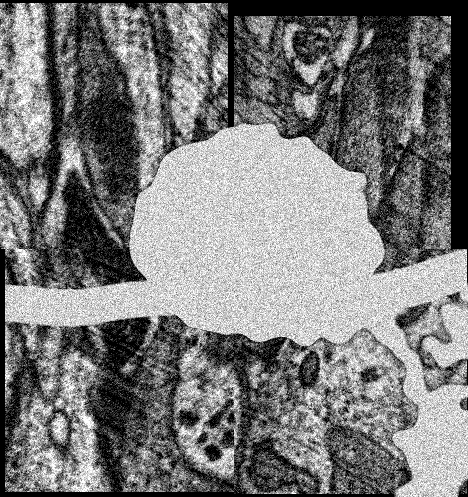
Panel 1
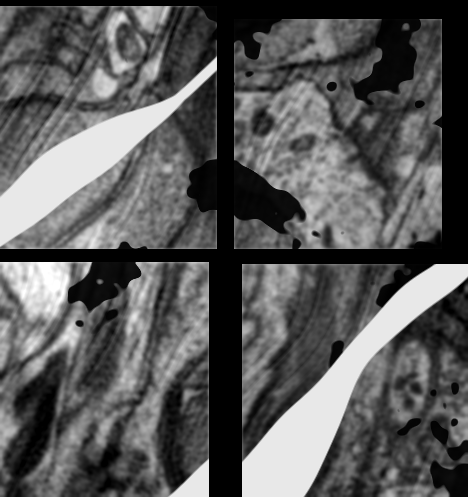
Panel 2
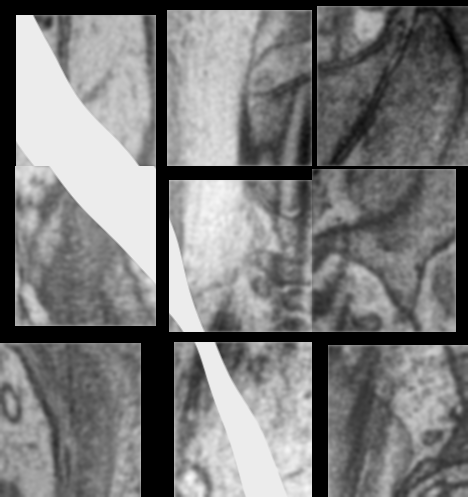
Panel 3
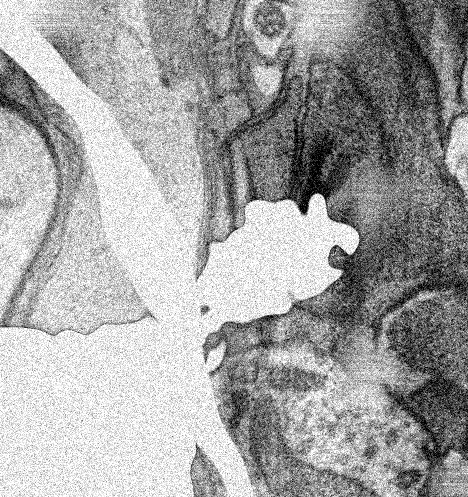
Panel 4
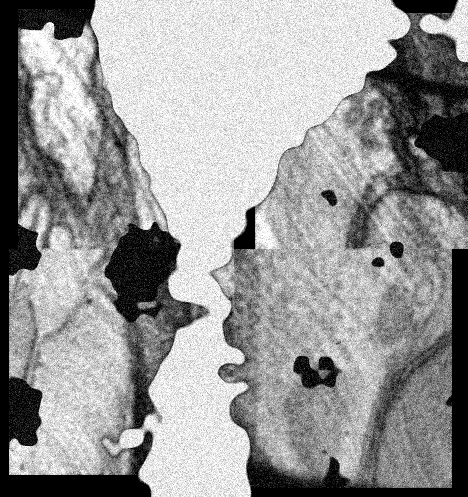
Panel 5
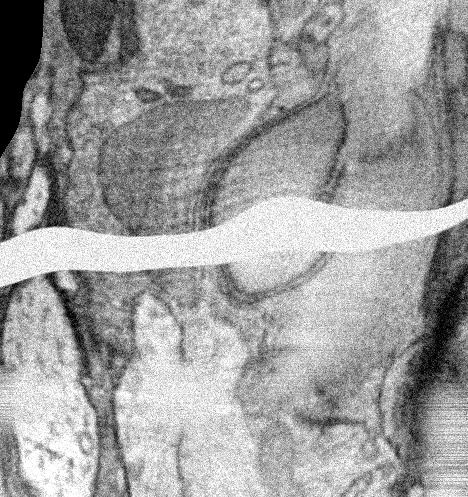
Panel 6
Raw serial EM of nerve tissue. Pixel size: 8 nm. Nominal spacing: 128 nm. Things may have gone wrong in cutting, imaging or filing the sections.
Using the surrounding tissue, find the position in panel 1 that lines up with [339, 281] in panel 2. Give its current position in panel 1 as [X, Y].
[136, 361]

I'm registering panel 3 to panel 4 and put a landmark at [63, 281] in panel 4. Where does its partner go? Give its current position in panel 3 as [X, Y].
[186, 160]

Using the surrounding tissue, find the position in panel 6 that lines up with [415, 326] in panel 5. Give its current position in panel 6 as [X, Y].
[258, 104]

